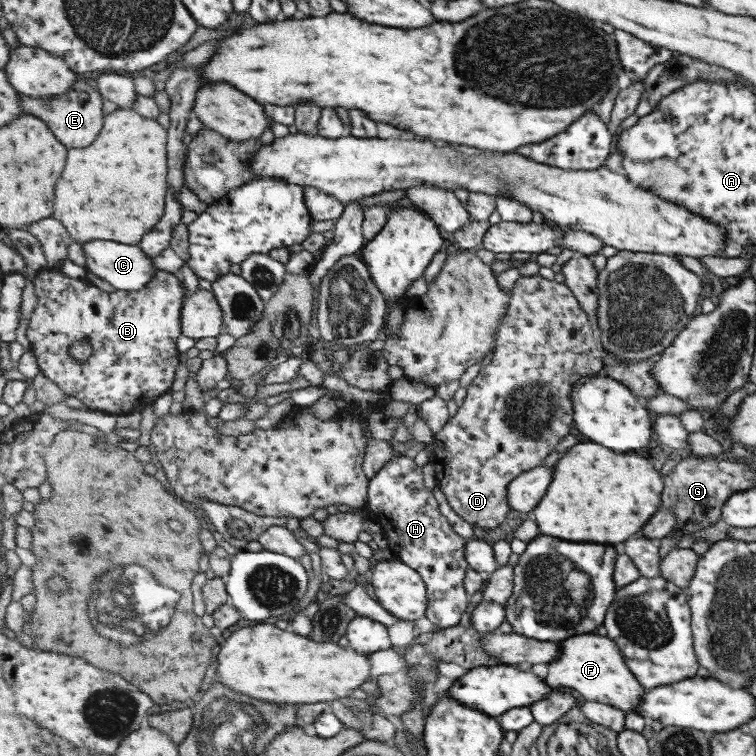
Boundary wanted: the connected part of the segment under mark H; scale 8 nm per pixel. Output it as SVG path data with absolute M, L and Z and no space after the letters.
M404 454L393 458L370 480L367 510L370 520L377 522L384 532L389 542L389 550L397 559L417 570L427 583L429 604L426 618L443 629L459 624L465 610L469 608L469 595L464 585L470 568L465 558L465 547L469 540L459 536L449 524L449 520L441 514L435 496L425 488L423 468L417 466L413 458L407 458Z

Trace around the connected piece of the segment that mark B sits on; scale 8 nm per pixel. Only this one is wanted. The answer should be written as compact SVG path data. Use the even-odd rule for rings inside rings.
M44 268L35 276L34 285L36 286L36 293L38 296L38 305L35 312L31 315L30 322L21 319L21 325L17 329L17 342L20 343L25 349L32 348L38 358L38 365L42 373L56 382L68 396L74 396L79 399L89 411L101 411L108 415L124 415L132 411L140 410L149 404L152 404L163 396L166 392L171 391L171 386L175 384L175 376L177 376L177 368L179 366L179 350L177 350L177 340L183 334L182 331L182 317L184 310L184 301L187 295L183 282L181 281L179 273L170 273L164 270L159 270L156 277L140 291L119 290L113 292L105 292L101 288L97 288L85 279L73 278L70 273L61 271L56 268ZM86 340L91 343L93 347L93 354L84 363L75 363L74 356L71 352L71 347L74 342Z

